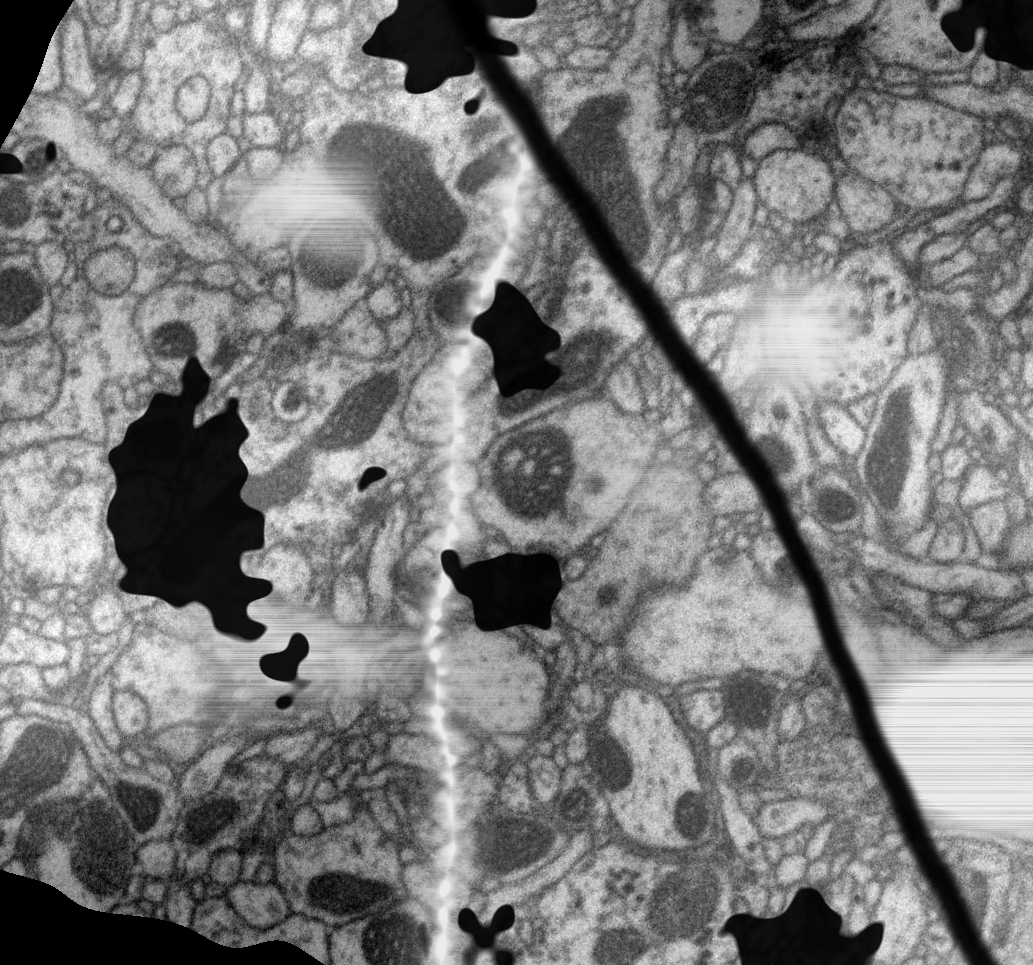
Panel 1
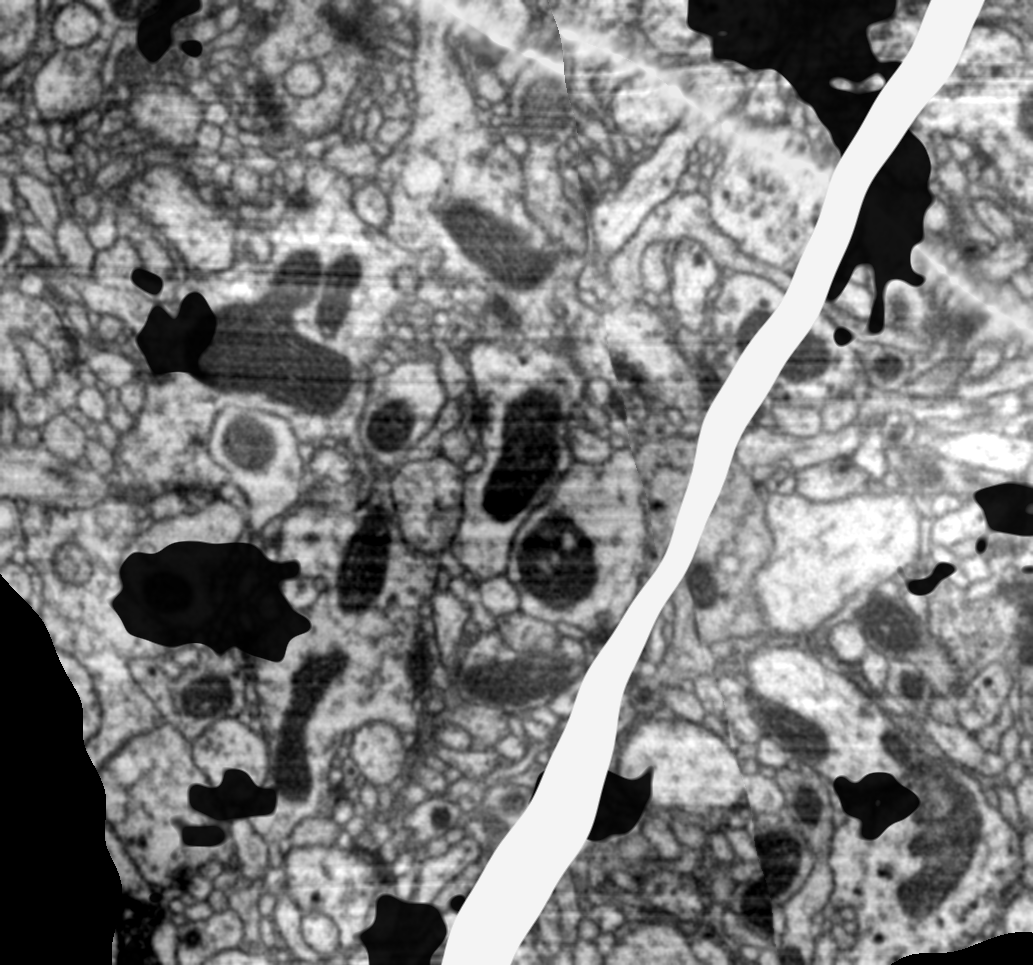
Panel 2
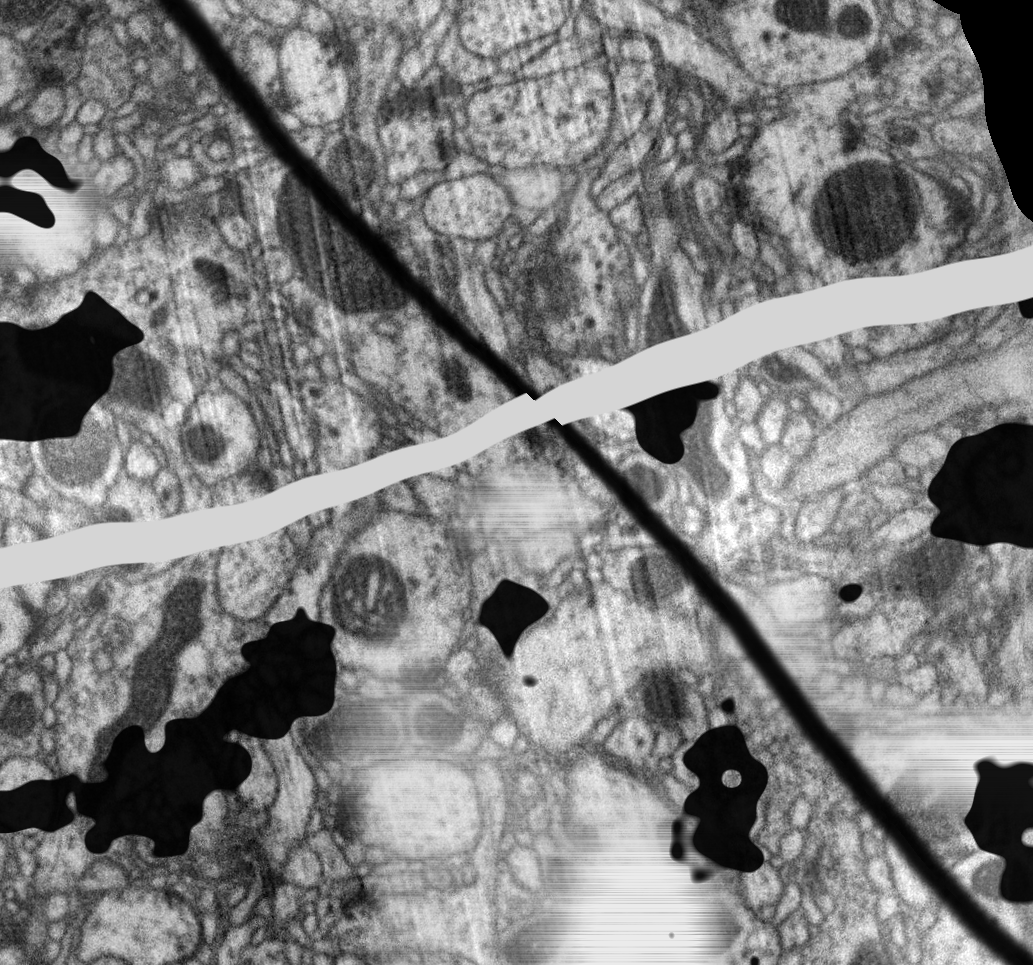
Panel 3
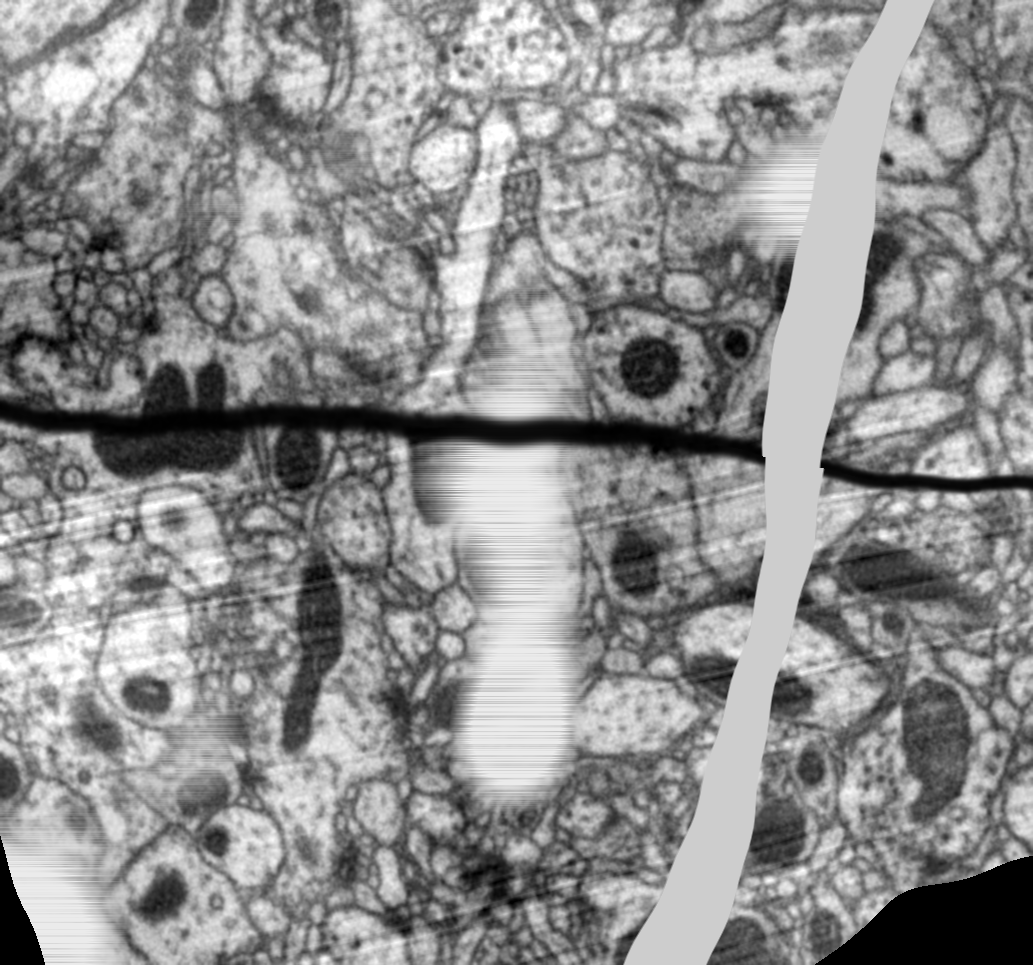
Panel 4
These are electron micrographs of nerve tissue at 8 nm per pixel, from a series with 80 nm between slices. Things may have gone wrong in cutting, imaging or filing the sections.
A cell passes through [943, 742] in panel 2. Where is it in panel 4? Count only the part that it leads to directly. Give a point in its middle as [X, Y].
[977, 671]

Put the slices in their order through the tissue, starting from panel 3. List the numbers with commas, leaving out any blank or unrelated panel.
3, 1, 2, 4

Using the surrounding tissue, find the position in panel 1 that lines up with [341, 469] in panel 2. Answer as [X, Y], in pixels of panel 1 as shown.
[394, 317]

